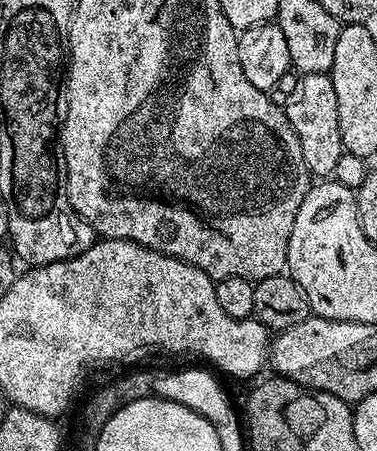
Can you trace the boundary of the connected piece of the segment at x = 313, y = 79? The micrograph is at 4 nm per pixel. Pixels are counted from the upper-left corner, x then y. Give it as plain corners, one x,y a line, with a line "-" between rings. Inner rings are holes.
301,74
294,89
283,96
282,106
298,137
298,145
302,145
302,161
306,161
309,172
316,177
335,176
338,157
345,150
342,133
338,133
338,97
334,94
331,74

